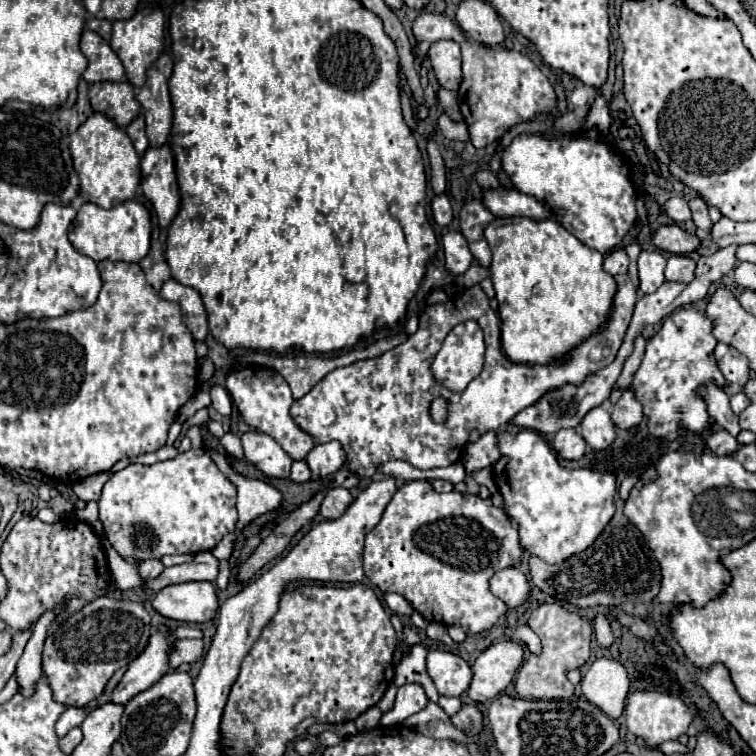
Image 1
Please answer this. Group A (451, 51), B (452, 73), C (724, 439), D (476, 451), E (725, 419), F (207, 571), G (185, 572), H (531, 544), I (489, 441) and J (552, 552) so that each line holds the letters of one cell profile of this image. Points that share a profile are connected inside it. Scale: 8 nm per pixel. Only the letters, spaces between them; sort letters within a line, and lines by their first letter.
A B
C
D I
E
F G
H J

